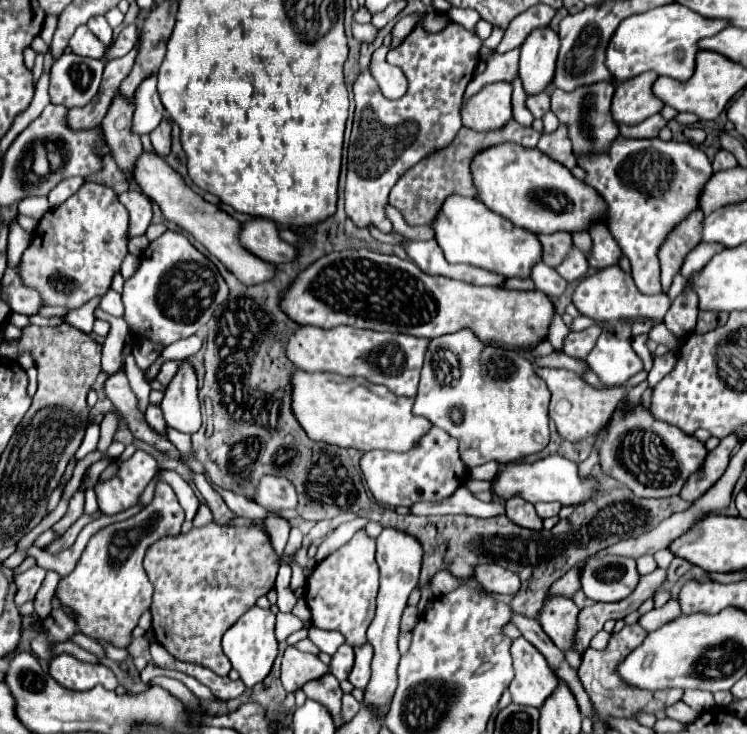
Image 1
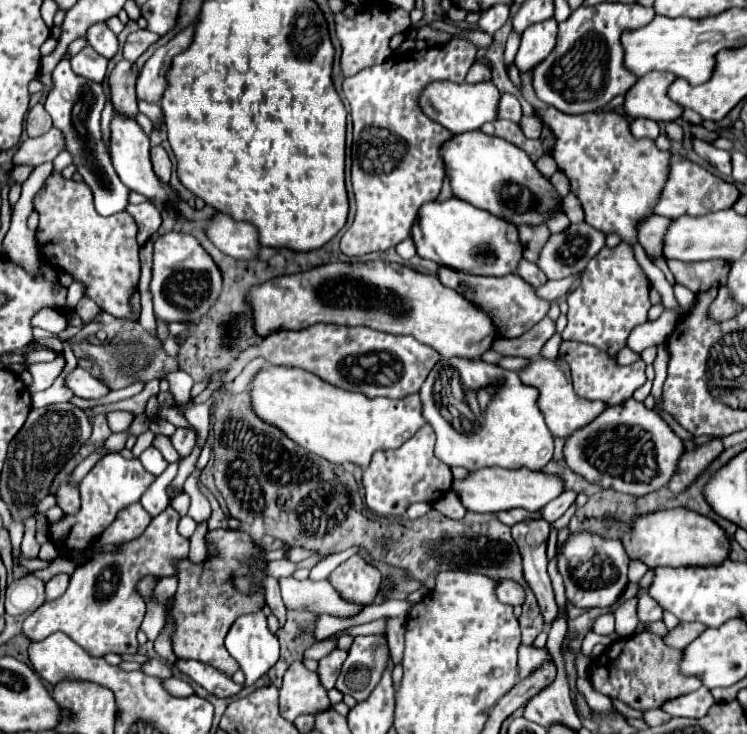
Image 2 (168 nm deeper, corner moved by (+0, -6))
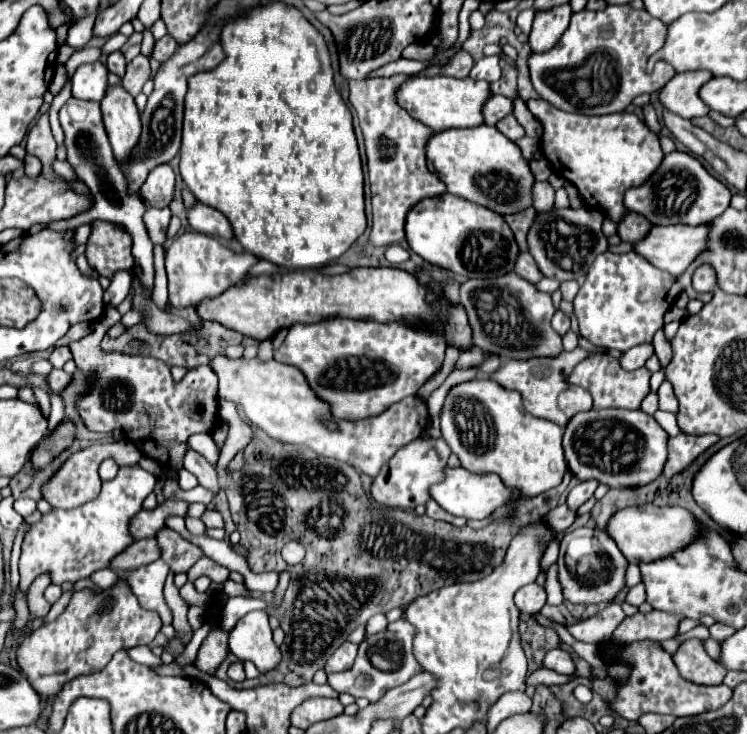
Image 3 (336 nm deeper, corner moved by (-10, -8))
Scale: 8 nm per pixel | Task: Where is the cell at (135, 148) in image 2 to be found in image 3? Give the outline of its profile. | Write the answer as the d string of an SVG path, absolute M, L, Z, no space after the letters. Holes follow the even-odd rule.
M108 85L100 101L102 121L116 159L124 159L140 137L140 111L122 85Z

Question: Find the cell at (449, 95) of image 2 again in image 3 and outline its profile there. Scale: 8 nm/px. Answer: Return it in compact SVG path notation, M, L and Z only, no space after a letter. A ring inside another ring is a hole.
M434 75L434 77L410 77L400 85L396 91L396 103L408 111L408 115L424 125L428 125L432 131L444 131L452 127L476 127L482 125L482 107L488 99L490 87L488 81L474 81L472 77L454 79L446 75Z

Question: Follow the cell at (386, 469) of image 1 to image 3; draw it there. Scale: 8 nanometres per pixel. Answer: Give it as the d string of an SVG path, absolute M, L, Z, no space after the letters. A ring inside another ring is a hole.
M414 439L404 445L374 477L372 497L380 505L398 507L398 509L414 509L416 505L424 505L428 501L428 487L444 479L444 467L450 455L450 447L444 439Z

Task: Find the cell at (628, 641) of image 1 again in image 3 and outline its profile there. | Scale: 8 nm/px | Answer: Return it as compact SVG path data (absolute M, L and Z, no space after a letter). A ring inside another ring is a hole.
M702 639L684 641L674 653L674 661L684 679L692 679L700 685L720 685L726 675L724 665L706 653Z

